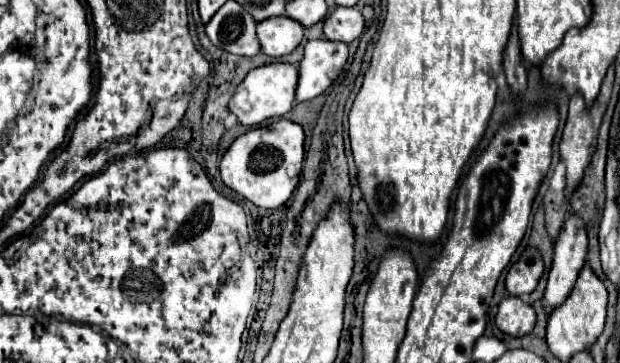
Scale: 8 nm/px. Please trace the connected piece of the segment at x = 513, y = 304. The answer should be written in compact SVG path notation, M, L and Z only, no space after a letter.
M508 296L500 302L496 314L496 326L510 336L526 336L536 324L534 308L522 298Z

